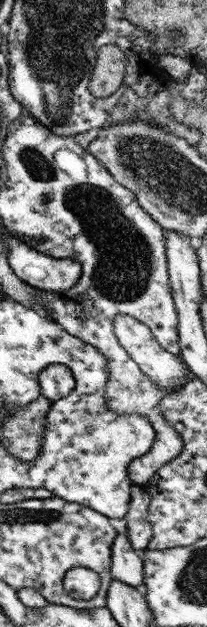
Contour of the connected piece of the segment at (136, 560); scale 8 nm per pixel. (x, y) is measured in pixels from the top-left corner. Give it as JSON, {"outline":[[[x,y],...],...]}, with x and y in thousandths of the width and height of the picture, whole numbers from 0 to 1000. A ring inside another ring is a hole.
{"outline":[[[575,848],[541,866],[536,917],[604,933],[696,933],[691,893],[681,884],[638,874],[614,848]]]}

